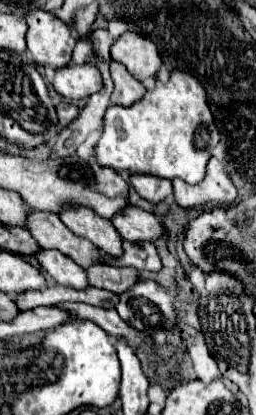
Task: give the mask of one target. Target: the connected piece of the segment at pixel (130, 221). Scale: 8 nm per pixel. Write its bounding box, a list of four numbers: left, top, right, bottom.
[113,206,165,242]

